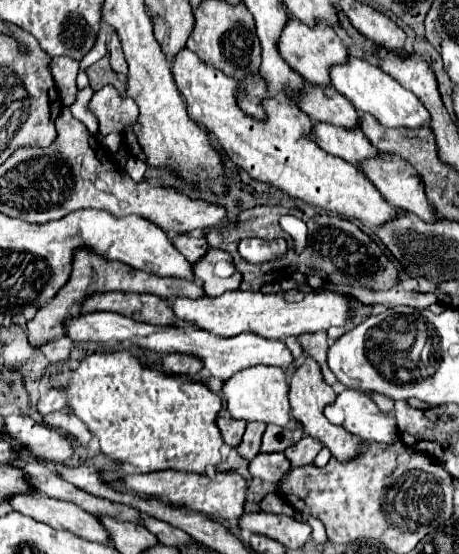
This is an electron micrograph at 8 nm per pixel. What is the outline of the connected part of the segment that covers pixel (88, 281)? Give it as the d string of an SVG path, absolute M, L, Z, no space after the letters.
M86 249L78 251L74 257L74 269L70 275L70 281L62 287L62 291L58 291L58 295L46 303L36 317L28 323L28 341L32 347L40 347L48 341L60 339L64 335L64 319L68 317L78 317L82 315L82 303L96 293L108 293L108 291L134 291L134 293L152 293L158 295L162 299L176 299L176 297L188 297L188 299L198 299L204 295L202 287L196 285L196 281L188 281L188 279L178 279L178 277L154 277L150 273L138 271L128 267L126 263L118 263L118 261L106 261Z

